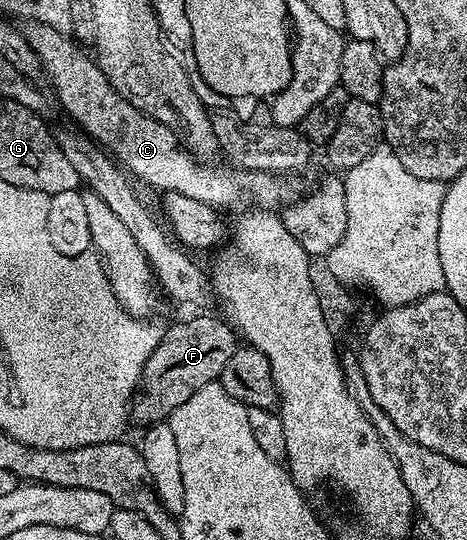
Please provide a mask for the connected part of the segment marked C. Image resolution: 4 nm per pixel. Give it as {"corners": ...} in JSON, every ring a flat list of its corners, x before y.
{"corners":[[45,25,34,26,38,27,27,30,25,37,45,67,45,78,54,86,59,105,79,123,77,126,99,148,109,152,131,176,134,174,148,186,160,187,163,192,184,193,184,197,192,197,192,201,204,201,204,205,215,209,241,208,243,205,278,209,287,202,286,187,278,180,281,178,277,174,245,169,234,172,226,167,205,167,204,164,197,163,185,151,187,148,180,142,174,128,166,127,131,105,110,84,108,77,104,77,97,62,91,56,89,59,84,52,78,51,82,50,79,44,65,30]]}

